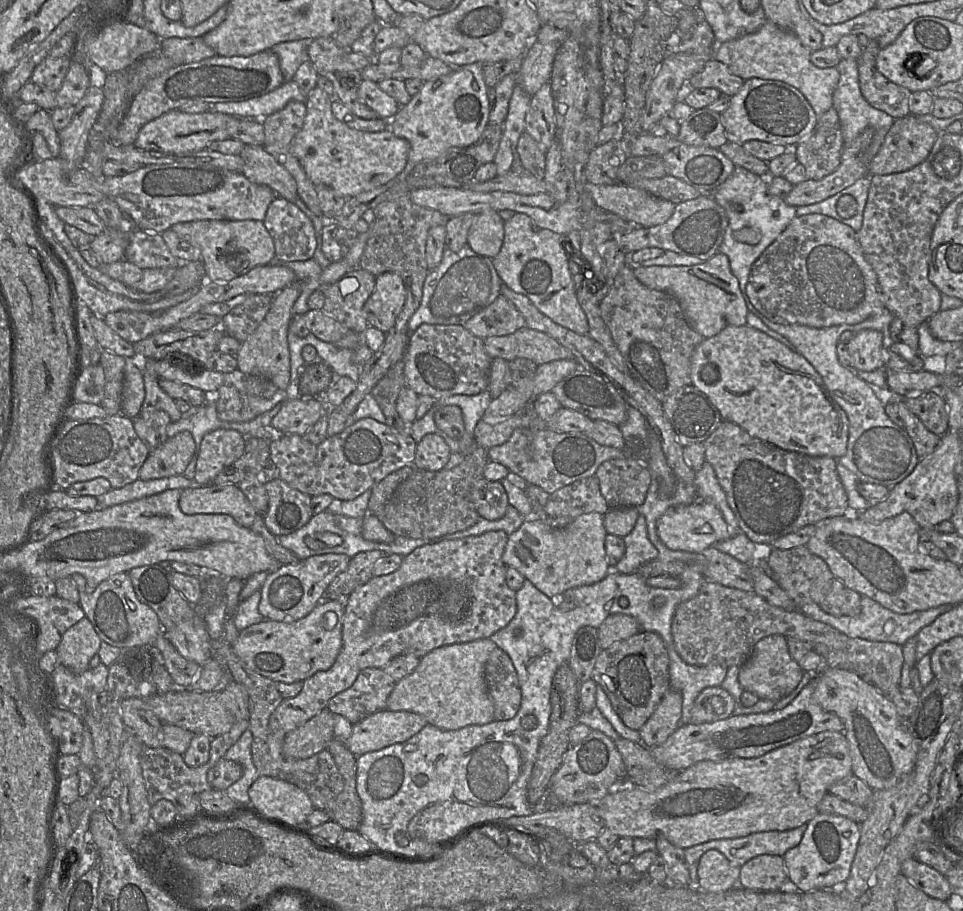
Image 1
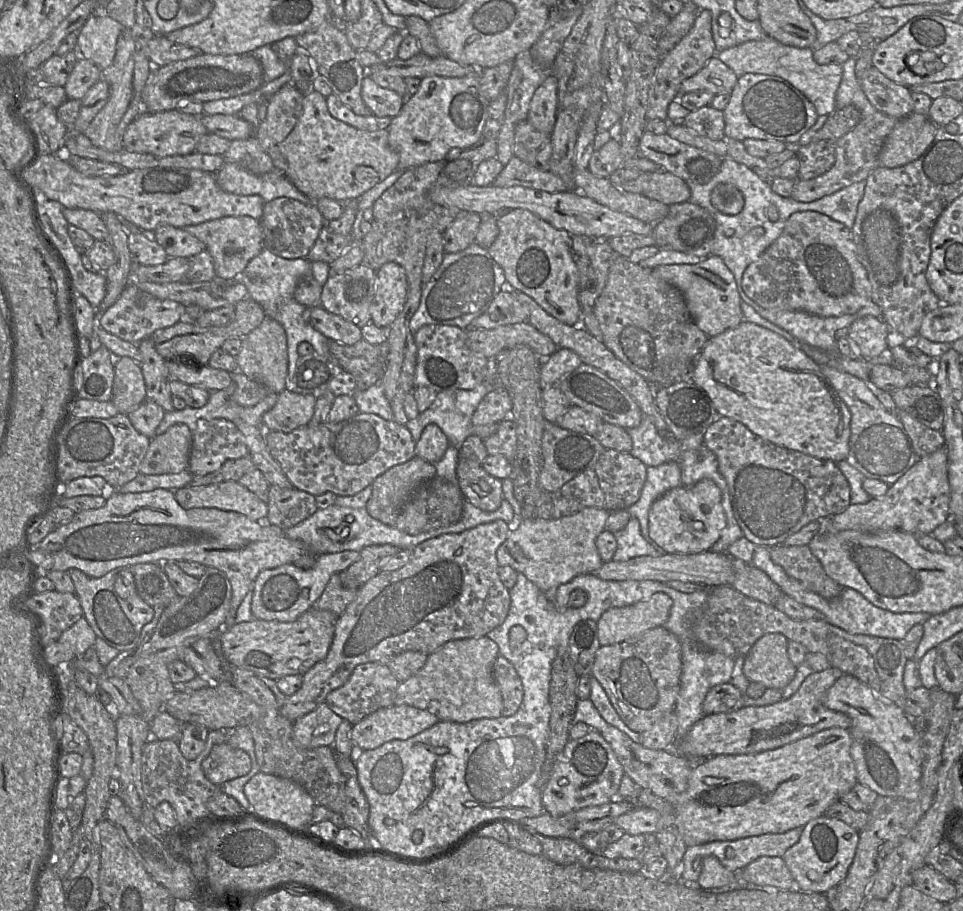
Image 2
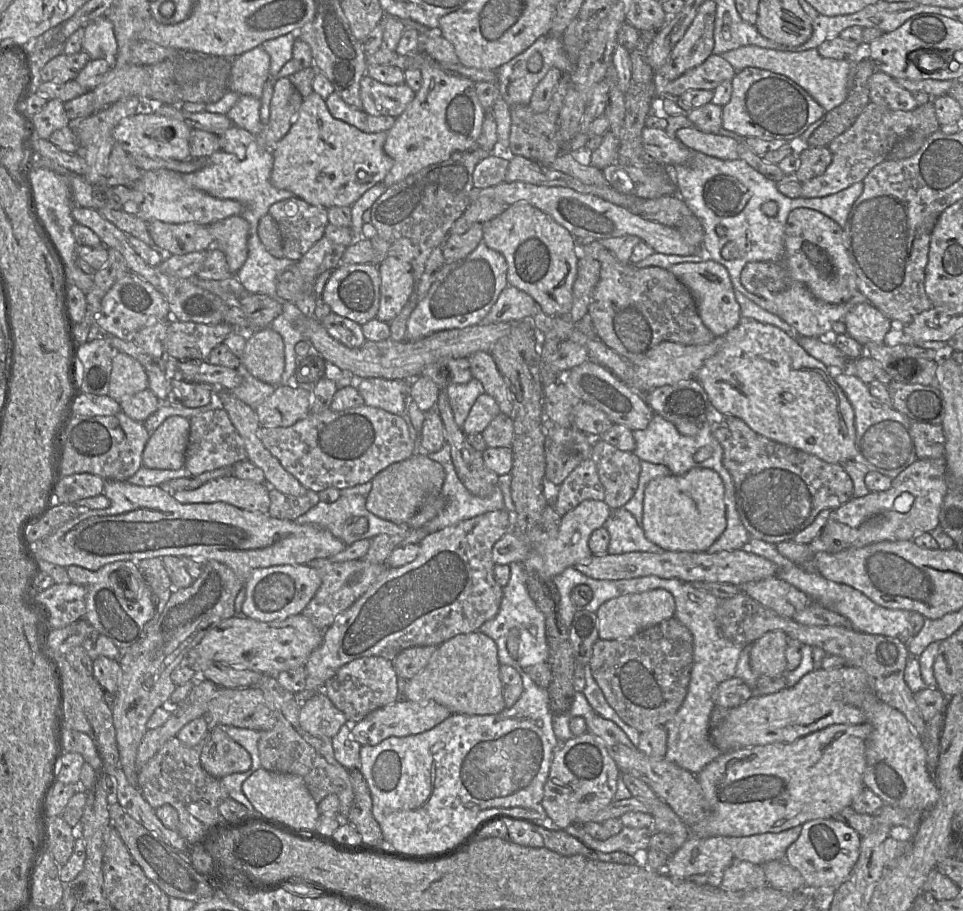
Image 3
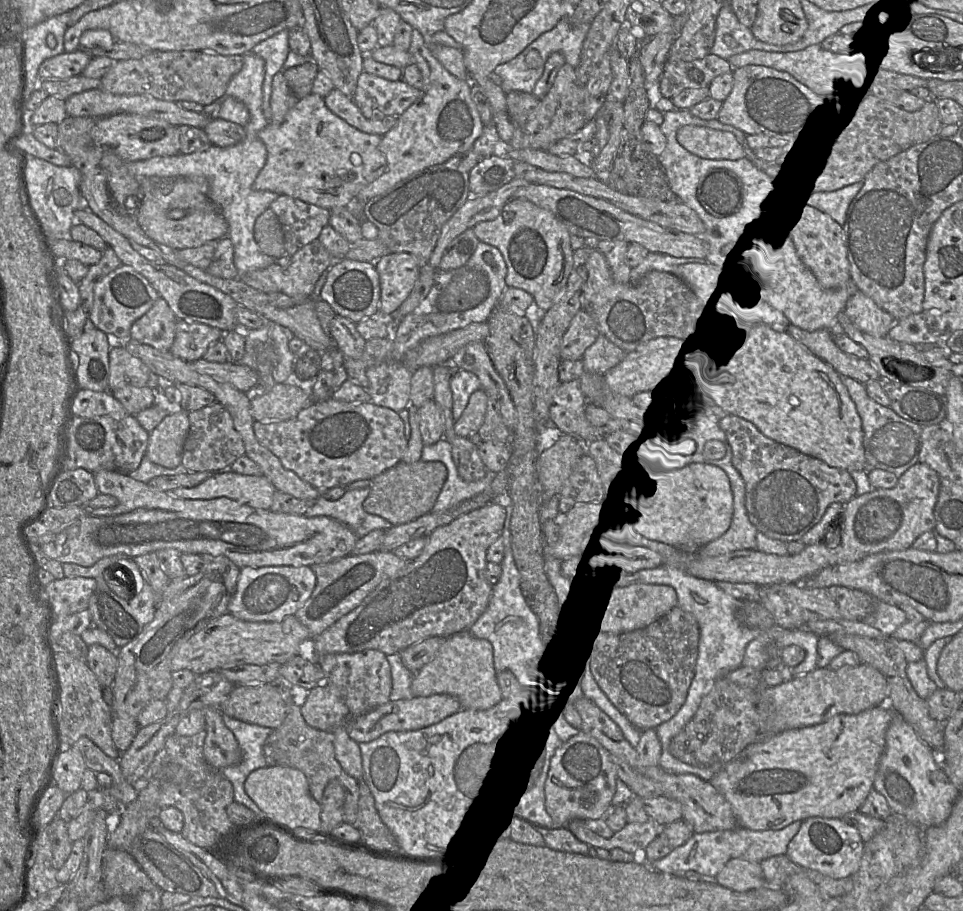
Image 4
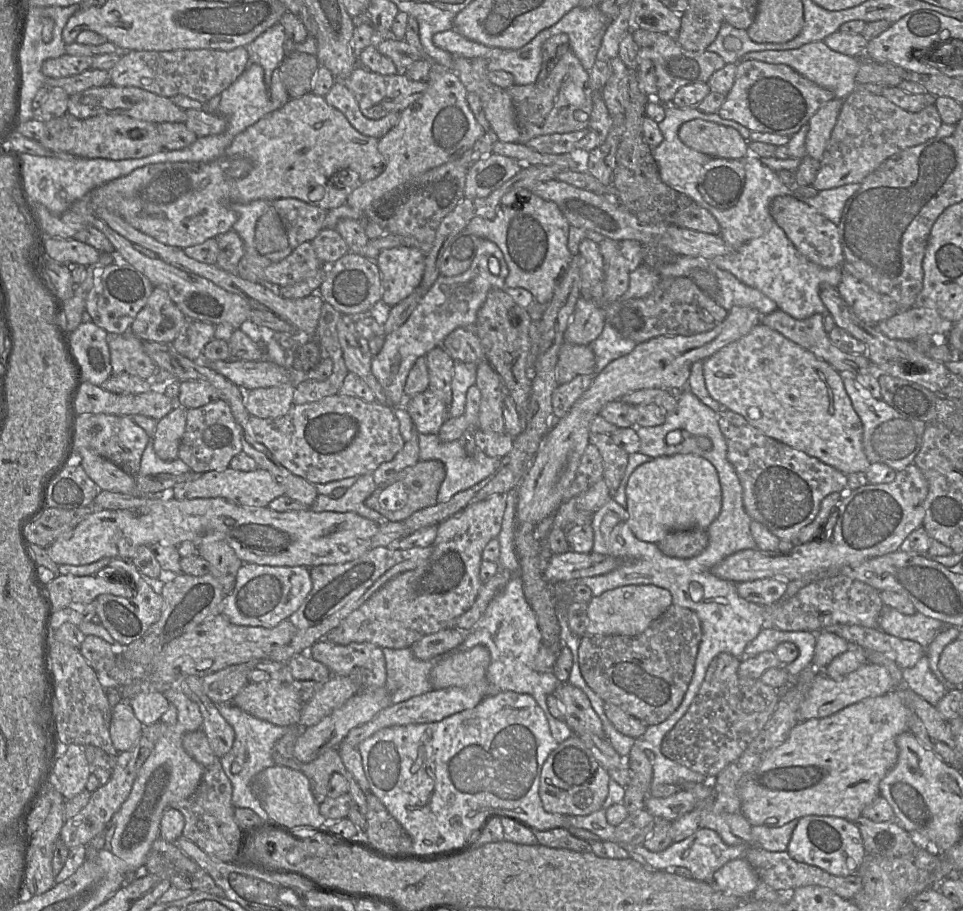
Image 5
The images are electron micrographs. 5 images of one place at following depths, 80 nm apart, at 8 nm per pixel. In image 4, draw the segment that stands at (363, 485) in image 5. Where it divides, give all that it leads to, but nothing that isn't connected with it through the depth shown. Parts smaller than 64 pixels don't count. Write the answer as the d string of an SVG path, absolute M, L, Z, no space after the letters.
M370 487L346 490L344 495L330 501L319 496L316 503L304 515L307 517L327 516L349 527L359 538L375 529L388 530L393 525L379 515L368 513L363 502L370 493Z

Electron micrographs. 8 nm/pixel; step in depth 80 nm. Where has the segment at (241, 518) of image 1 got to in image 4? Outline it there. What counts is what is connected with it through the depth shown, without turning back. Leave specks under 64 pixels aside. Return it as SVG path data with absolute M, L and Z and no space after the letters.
M228 469L197 486L174 489L172 496L189 500L226 497L253 508L270 510L275 492L275 486L263 474L242 475Z

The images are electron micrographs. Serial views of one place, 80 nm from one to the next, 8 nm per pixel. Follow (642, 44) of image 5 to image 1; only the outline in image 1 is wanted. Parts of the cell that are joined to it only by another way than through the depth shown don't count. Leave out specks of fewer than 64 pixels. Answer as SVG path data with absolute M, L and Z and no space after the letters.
M711 59L703 70L695 74L687 83L690 89L715 88L729 97L734 96L745 80L733 75L728 67L716 59Z

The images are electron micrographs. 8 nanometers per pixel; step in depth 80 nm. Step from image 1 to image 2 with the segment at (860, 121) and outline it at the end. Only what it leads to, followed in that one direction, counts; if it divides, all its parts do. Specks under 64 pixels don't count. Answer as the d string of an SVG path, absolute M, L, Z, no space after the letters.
M849 57L842 64L842 80L836 92L836 109L853 105L860 111L861 117L866 117L877 110L864 94L860 81L856 76L855 66L856 58L853 57Z

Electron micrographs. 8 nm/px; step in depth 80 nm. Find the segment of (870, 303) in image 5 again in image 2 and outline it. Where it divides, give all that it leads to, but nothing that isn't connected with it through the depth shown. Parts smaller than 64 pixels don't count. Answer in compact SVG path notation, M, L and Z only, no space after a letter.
M862 316L848 329L849 342L858 358L866 361L875 360L888 349L887 337L891 330L882 318Z

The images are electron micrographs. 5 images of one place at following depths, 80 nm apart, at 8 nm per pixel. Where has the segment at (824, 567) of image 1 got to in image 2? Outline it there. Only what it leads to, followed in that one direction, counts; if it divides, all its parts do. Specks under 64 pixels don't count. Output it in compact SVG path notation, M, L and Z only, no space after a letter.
M778 545L770 548L772 562L807 590L830 601L839 598L843 587L831 579L808 545Z

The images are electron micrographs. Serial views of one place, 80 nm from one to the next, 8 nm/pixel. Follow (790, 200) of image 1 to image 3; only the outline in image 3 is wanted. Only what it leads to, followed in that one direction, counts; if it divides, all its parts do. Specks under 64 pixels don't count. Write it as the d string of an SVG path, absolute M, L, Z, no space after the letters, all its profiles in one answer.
M933 100L920 105L911 111L891 110L884 106L869 102L852 126L829 143L828 148L832 154L832 161L830 165L821 175L802 183L800 197L825 197L838 193L854 183L861 182L875 166L887 159L890 151L900 139L909 133L922 133L924 136L929 137L938 131L940 127L941 126L936 117Z

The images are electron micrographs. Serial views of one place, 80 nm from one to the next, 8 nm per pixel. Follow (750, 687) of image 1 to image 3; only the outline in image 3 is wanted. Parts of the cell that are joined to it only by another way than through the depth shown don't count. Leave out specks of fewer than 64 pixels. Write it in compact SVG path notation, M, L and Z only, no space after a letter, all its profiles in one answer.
M778 630L768 631L750 648L750 667L758 676L779 678L787 672L785 651L788 636Z

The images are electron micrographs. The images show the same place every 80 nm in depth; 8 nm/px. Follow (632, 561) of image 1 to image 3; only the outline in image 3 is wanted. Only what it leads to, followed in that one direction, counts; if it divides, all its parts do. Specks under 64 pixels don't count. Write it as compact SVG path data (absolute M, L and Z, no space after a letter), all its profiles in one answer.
M624 507L611 511L604 526L609 532L608 554L629 552L663 553L664 549L649 541L635 517Z

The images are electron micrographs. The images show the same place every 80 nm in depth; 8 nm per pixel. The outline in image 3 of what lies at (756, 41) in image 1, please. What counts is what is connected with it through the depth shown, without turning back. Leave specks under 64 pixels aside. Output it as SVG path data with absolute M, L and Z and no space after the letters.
M748 45L727 51L721 56L732 65L736 72L753 67L769 70L790 78L806 90L826 112L831 111L846 100L849 93L848 77L852 66L856 64L846 60L822 57L815 48L791 52Z

